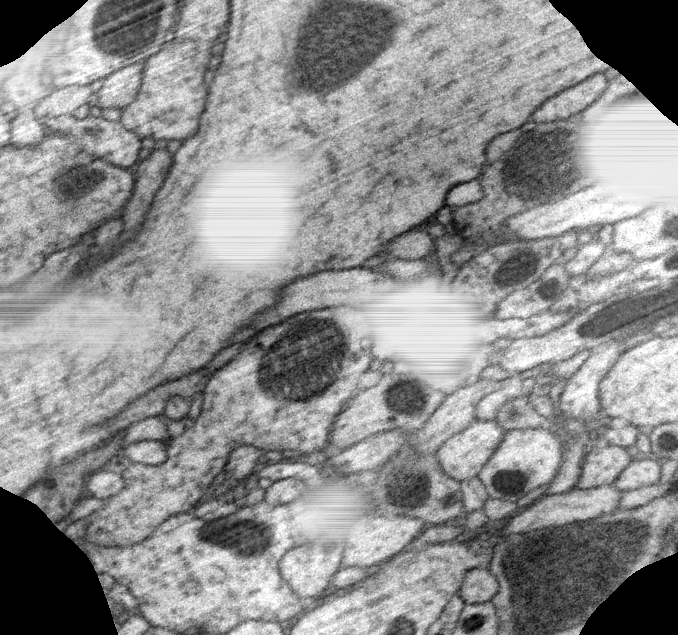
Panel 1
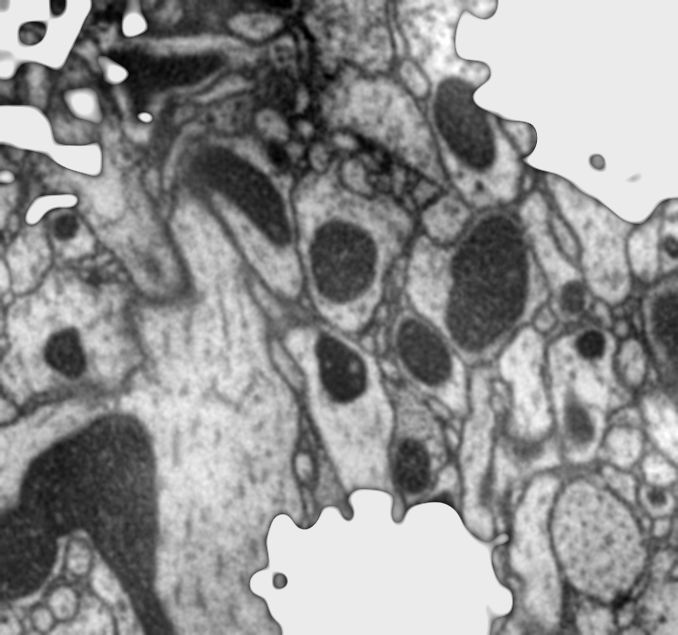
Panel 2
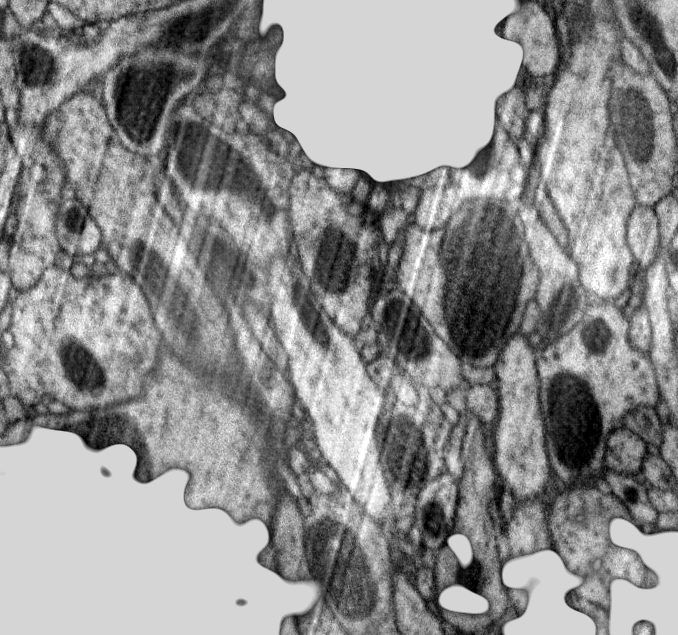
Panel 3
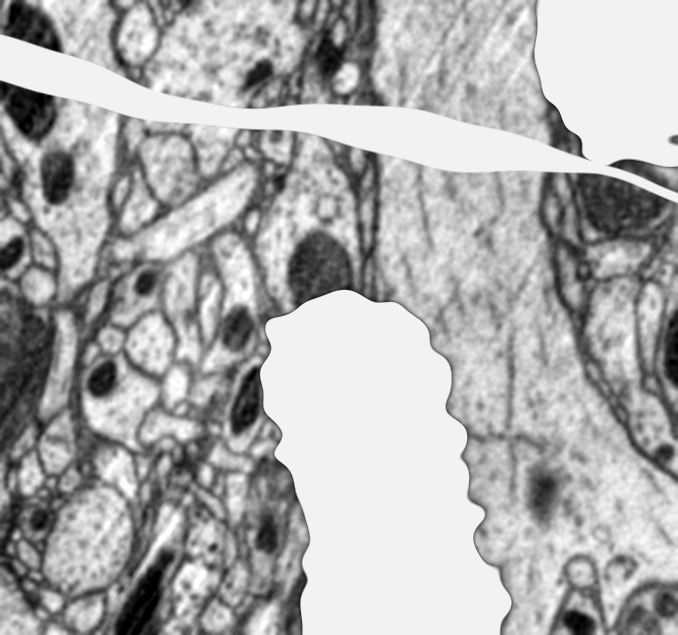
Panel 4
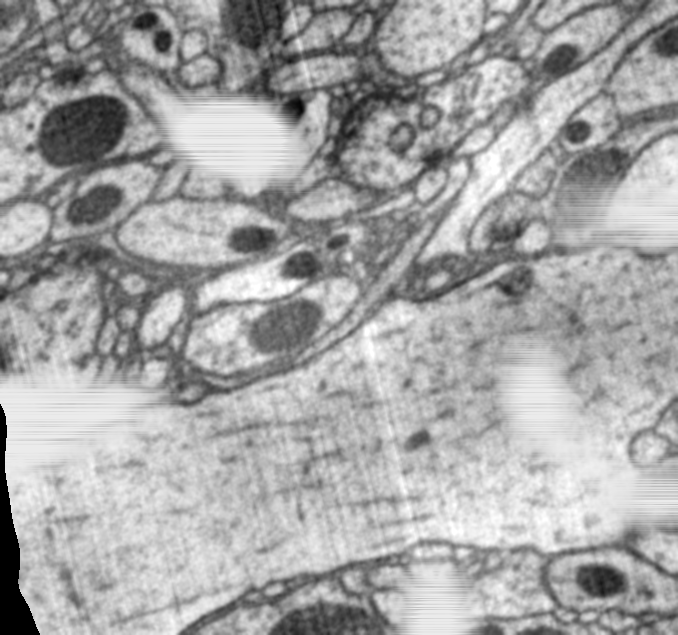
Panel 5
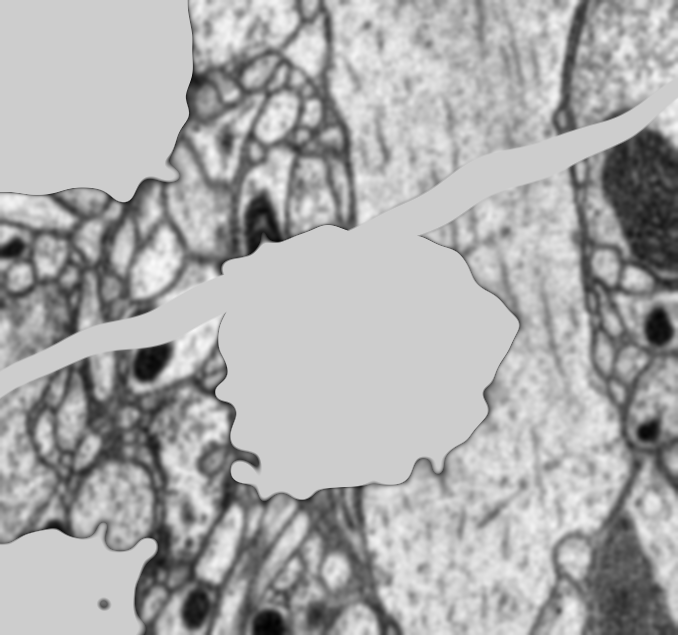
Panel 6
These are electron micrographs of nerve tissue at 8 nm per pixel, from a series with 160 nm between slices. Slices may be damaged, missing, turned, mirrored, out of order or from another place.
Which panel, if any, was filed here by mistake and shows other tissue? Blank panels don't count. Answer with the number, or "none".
none

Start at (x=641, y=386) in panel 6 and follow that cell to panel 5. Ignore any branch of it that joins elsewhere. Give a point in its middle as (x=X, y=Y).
(x=516, y=589)

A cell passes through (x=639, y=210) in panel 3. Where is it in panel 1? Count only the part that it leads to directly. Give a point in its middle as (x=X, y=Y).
(x=481, y=584)

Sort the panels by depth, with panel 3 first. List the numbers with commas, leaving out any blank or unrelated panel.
3, 2, 1, 4, 5, 6

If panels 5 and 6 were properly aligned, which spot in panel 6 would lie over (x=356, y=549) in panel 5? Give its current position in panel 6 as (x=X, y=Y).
(x=568, y=265)

